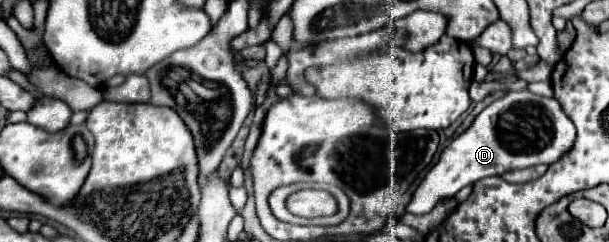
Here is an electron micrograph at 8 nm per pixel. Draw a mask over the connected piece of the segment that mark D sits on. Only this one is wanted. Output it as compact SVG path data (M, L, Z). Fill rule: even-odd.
M529 90L507 92L499 100L491 102L475 118L471 128L467 128L461 136L457 136L443 150L439 162L427 172L425 180L415 190L411 202L407 204L407 212L411 212L411 214L427 214L427 212L431 212L435 208L435 204L441 198L453 198L461 188L471 186L473 182L477 182L481 178L487 178L487 176L501 176L505 172L511 172L511 170L517 170L517 168L529 168L529 166L535 166L535 164L553 164L555 160L559 160L563 156L563 152L567 152L573 146L573 140L575 140L575 126L567 118L567 114L563 112L561 104L555 98L537 96L537 94L533 94Z

